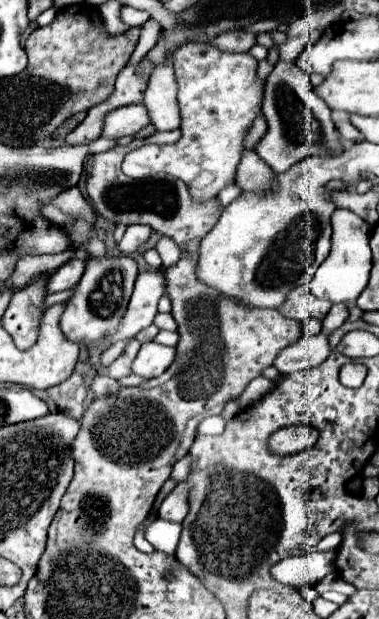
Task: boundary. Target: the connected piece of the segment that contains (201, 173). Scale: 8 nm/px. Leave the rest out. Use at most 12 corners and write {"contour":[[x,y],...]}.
{"contour":[[174,52],[182,138],[128,152],[133,180],[196,202],[236,180],[264,82],[248,52]]}

